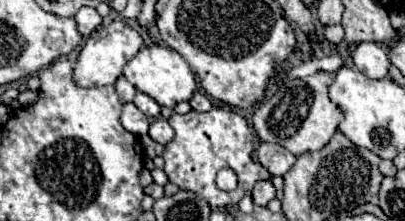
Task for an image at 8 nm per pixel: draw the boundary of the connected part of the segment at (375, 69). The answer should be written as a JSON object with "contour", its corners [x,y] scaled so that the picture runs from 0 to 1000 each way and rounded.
{"contour":[[[891,190],[891,199],[881,199],[881,217],[872,226],[872,281],[906,353],[946,353],[946,344],[956,344],[956,308],[960,308],[956,235],[931,190]]]}

